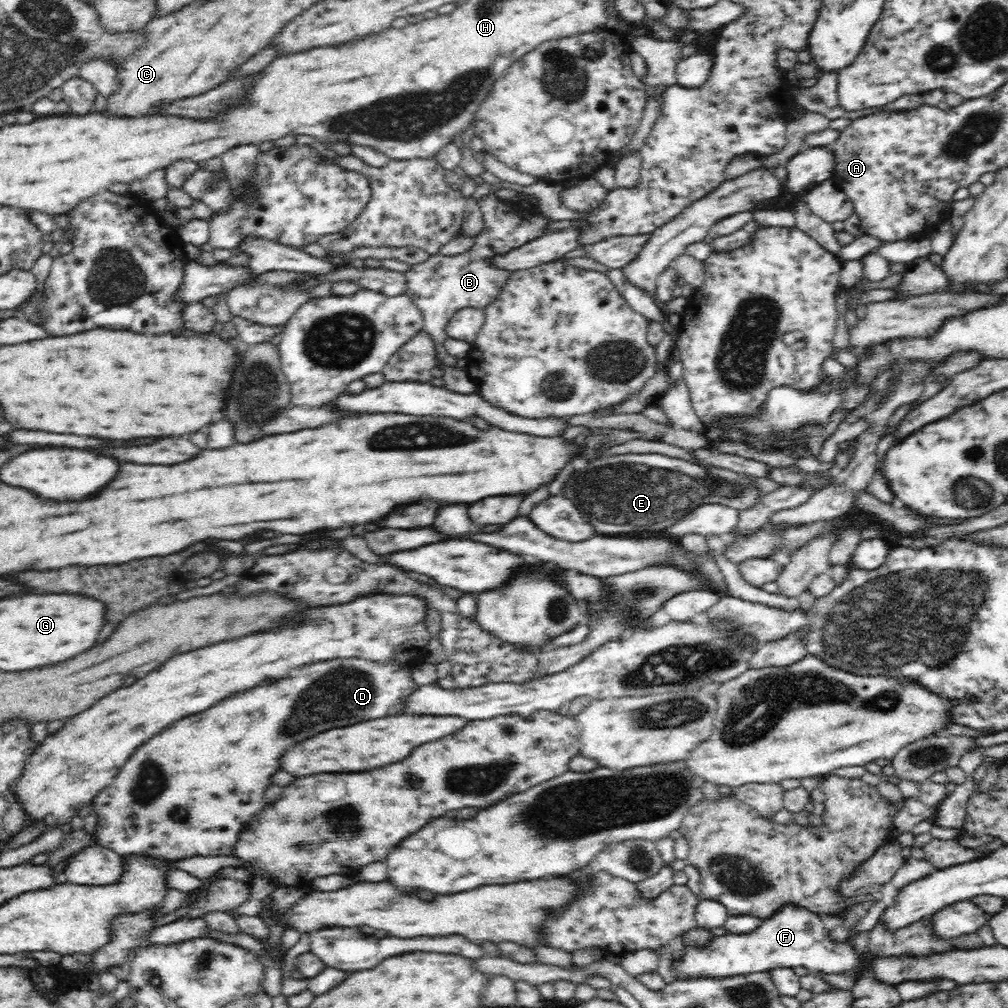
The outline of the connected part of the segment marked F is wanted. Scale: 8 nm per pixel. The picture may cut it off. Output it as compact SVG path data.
M784 903L772 916L763 920L762 926L754 932L732 934L712 938L706 948L688 948L681 961L671 962L678 980L688 975L706 976L749 975L769 971L776 967L805 966L812 972L838 974L848 971L863 971L862 962L858 959L851 944L834 944L828 938L826 927L818 913L814 913L794 903Z

